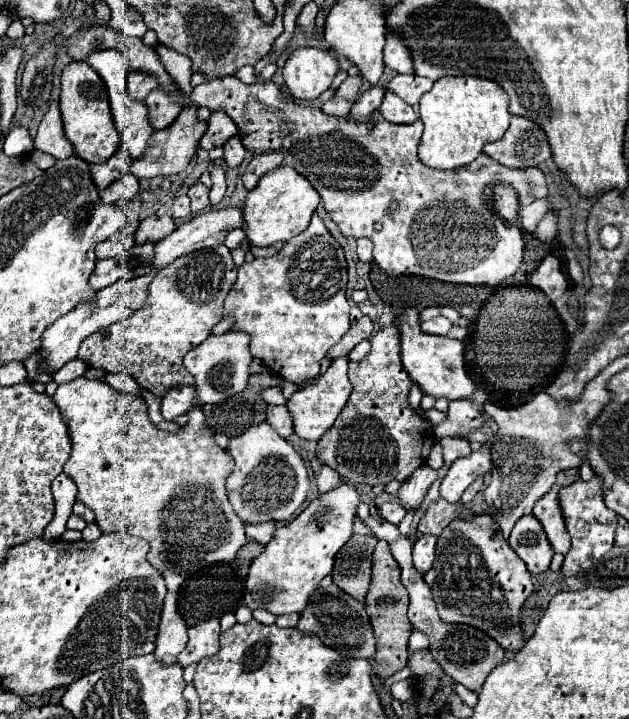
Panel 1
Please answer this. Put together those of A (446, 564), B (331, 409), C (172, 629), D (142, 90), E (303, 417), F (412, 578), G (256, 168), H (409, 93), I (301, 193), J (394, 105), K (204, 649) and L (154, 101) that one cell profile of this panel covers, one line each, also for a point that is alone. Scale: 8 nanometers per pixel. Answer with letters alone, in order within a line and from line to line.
A
B E
C
D
F
G
H
I
J
K
L

